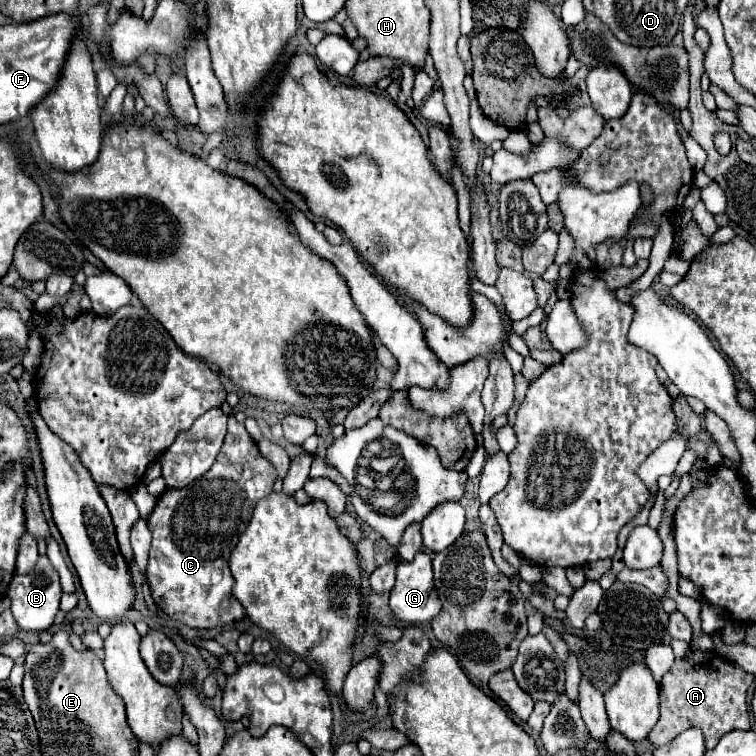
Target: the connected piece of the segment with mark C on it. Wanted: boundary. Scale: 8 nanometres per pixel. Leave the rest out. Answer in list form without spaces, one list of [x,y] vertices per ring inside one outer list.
[[[231,415],[225,443],[213,467],[185,489],[165,491],[149,517],[153,543],[147,577],[153,601],[171,619],[193,629],[209,629],[245,619],[245,609],[233,599],[229,553],[245,531],[261,497],[273,491],[277,471],[265,459],[243,423]]]

